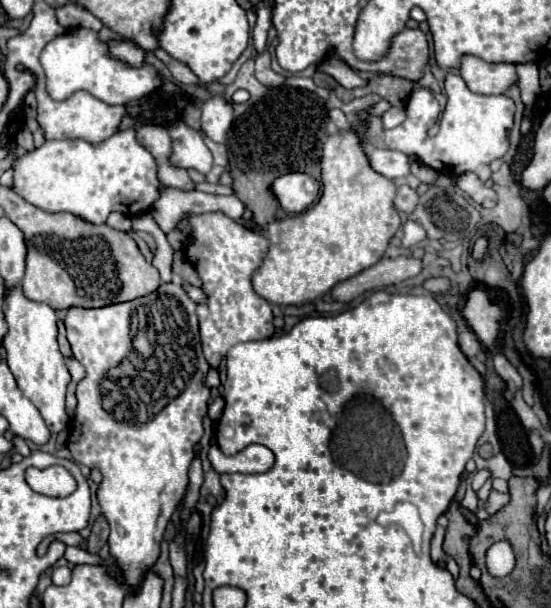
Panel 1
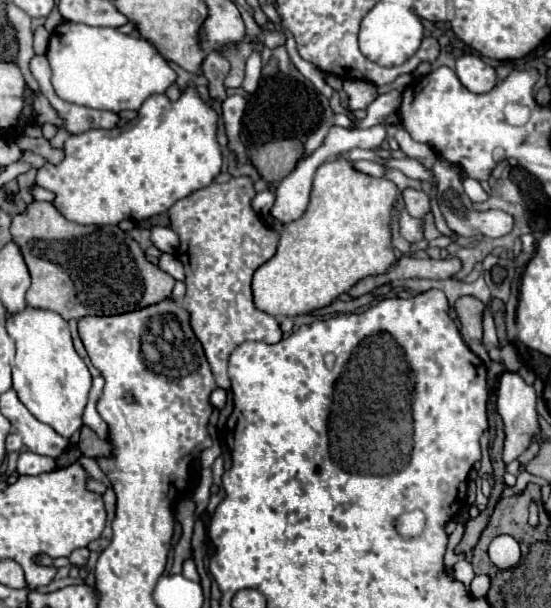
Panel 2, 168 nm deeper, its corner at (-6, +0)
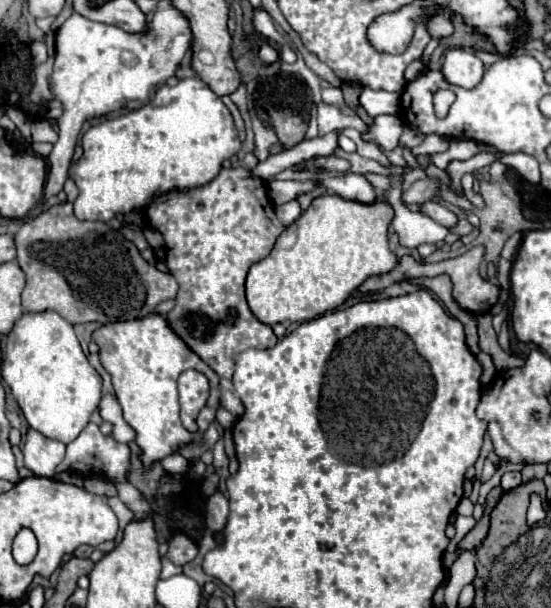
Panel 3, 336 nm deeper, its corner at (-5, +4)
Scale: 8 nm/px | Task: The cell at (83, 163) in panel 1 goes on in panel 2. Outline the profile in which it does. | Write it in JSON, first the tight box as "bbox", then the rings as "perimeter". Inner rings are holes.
{"bbox":[36,82,222,226],"perimeter":[[[188,82],[176,102],[166,94],[152,94],[130,126],[70,136],[62,164],[44,164],[36,182],[56,194],[54,206],[72,222],[114,226],[122,220],[146,220],[214,182],[222,168],[216,130],[216,110],[200,98],[196,84]]]}

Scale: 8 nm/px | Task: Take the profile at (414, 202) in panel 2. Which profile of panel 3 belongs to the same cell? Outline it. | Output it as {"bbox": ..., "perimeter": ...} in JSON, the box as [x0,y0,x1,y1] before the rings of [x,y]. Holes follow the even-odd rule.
{"bbox":[419,200,457,228],"perimeter":[[[429,200],[429,202],[423,202],[419,208],[421,208],[421,214],[433,218],[435,222],[443,224],[445,228],[451,228],[451,226],[457,222],[457,218],[455,218],[455,216],[453,216],[445,206],[441,206],[439,202]]]}

